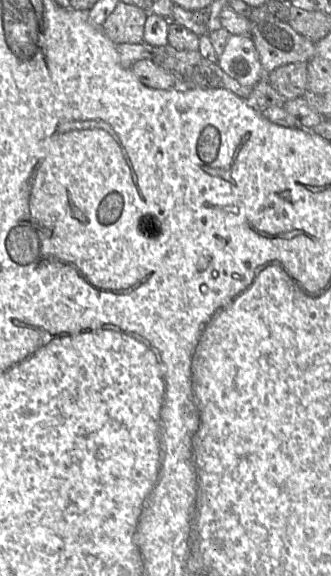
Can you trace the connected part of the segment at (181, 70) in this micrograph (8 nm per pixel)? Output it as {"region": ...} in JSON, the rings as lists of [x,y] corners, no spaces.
{"region":[[[170,45],[156,46],[151,59],[177,79],[179,87],[224,88],[249,102],[250,87],[239,84],[218,65],[204,59],[199,51],[180,51]]]}

